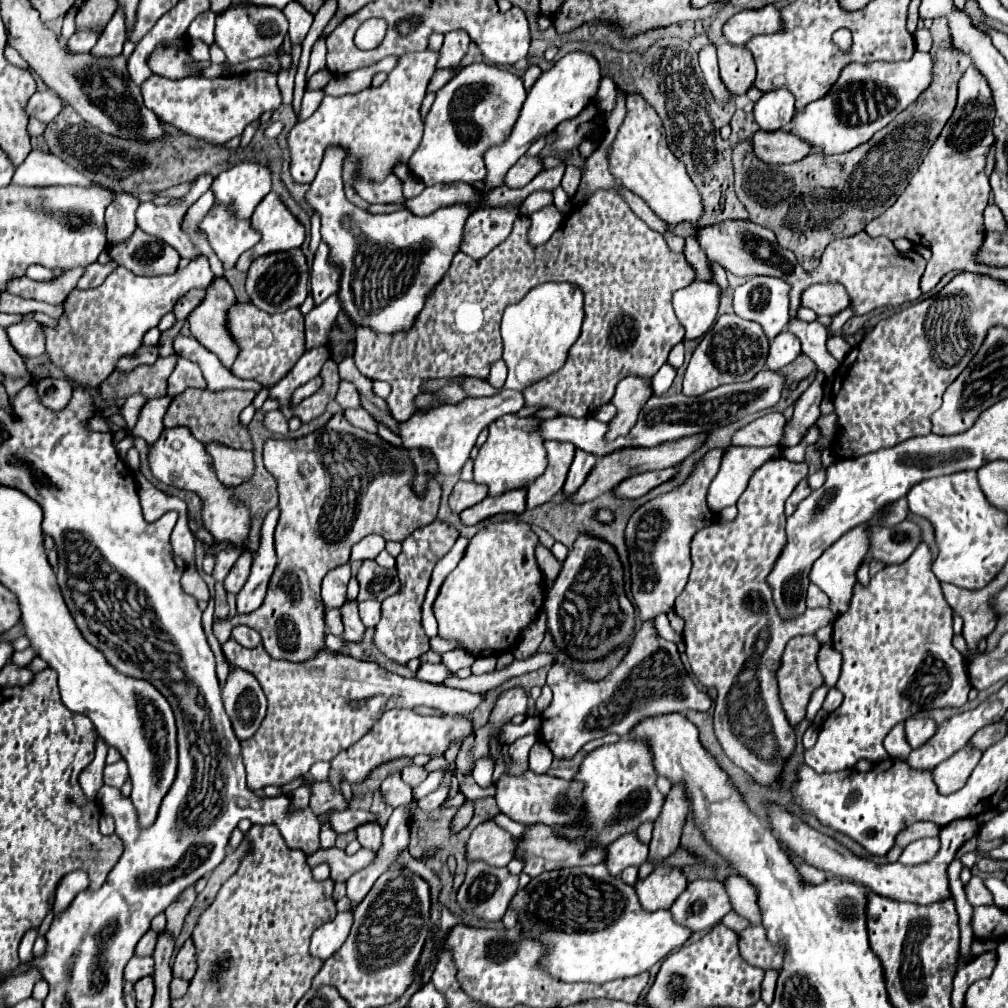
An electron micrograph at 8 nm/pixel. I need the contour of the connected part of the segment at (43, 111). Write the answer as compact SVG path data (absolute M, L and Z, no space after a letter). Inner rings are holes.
M52 90L36 92L24 108L24 112L28 112L30 118L38 118L44 124L54 120L60 110L62 110L62 100Z

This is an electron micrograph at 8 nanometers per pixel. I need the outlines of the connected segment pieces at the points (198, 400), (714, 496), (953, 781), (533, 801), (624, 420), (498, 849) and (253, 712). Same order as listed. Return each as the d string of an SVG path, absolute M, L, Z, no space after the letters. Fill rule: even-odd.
M188 388L182 394L178 394L172 402L170 408L164 416L164 426L172 428L172 426L188 426L190 432L194 434L194 438L198 438L200 442L212 442L218 440L226 446L232 448L244 448L244 450L252 450L252 442L248 436L246 426L240 426L240 412L250 406L252 398L256 394L248 392L248 390L224 390L224 392L210 392L210 390L202 390L202 388Z
M778 446L770 448L732 448L730 452L724 452L720 474L714 478L714 484L710 486L708 494L708 506L712 510L722 510L726 506L736 504L738 496L746 489L750 476L758 466L762 466L766 460L776 456Z
M964 746L960 752L956 752L956 756L938 764L932 770L932 778L938 786L938 792L956 792L956 790L960 790L966 784L974 766L978 764L980 756L982 756L982 752L978 752L970 746Z
M532 770L522 772L522 776L504 772L500 780L496 782L496 802L500 812L510 816L512 820L530 826L536 822L542 824L570 824L580 818L580 784L562 780L562 778L550 778L546 774L534 774Z
M628 376L618 382L616 394L612 398L612 404L616 406L616 416L608 422L606 440L616 440L618 436L624 436L630 432L630 428L636 424L638 412L646 404L646 400L652 396L652 388L644 378Z
M492 820L478 824L466 842L468 862L486 862L488 866L506 866L514 856L512 836Z
M230 668L222 686L222 700L240 740L254 736L266 714L266 696L258 680L242 668Z

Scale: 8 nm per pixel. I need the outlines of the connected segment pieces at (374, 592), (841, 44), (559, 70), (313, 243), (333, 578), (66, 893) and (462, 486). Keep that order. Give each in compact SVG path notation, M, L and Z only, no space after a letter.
M364 560L356 578L360 582L358 602L368 600L368 598L382 602L384 598L388 598L400 590L400 580L398 580L396 568L392 568L392 570L380 568L374 560Z
M840 28L836 34L834 34L834 44L842 50L842 52L848 52L850 48L850 32L846 28Z
M582 50L568 52L558 62L554 62L552 68L542 72L542 76L536 80L536 84L528 92L528 98L526 98L526 102L522 106L522 112L520 112L520 118L518 118L512 134L508 136L508 140L500 146L490 148L484 154L486 168L488 168L484 190L502 186L504 184L504 174L508 172L508 168L512 164L516 164L518 158L524 156L524 152L532 146L534 140L538 140L540 136L550 134L562 120L568 120L568 118L580 114L584 110L584 106L590 100L594 100L600 78L602 76L600 76L598 60L590 52L582 52Z
M315 212L311 217L311 230L310 230L311 240L310 240L309 248L312 253L316 252L321 242L320 227L321 227L320 216Z
M342 564L332 568L328 576L322 580L322 600L326 608L340 608L346 602L346 586L352 578L350 564Z
M76 870L66 875L56 889L54 916L64 912L74 897L80 891L87 889L88 885L89 878L83 870Z
M458 482L456 486L454 486L454 490L452 490L452 494L450 494L450 508L452 508L452 512L462 512L462 510L466 510L468 506L474 506L474 504L478 504L478 502L482 502L484 498L486 498L486 492L488 492L488 488L486 486L480 486L480 484L476 484L476 482Z

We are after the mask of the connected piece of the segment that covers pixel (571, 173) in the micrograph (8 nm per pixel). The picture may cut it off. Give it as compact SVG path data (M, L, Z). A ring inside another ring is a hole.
M567 165L561 186L568 196L573 197L576 193L581 180L581 169L573 165Z

